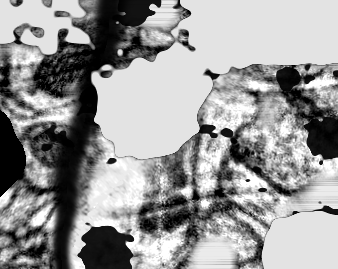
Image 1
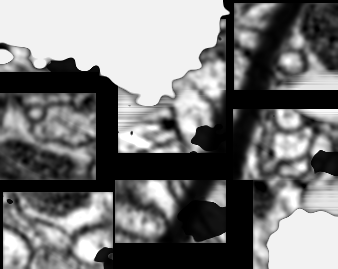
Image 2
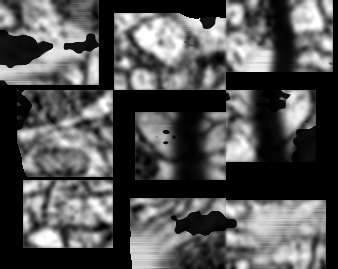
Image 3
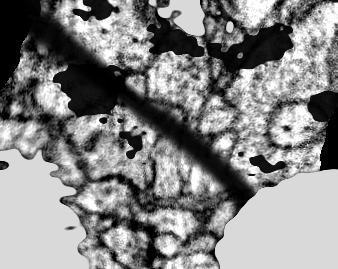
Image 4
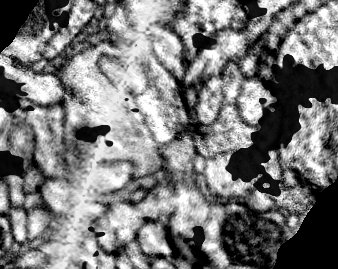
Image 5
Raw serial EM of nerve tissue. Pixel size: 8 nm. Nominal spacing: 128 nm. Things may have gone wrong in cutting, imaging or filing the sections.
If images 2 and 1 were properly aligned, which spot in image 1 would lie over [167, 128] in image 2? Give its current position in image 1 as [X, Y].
[226, 176]

